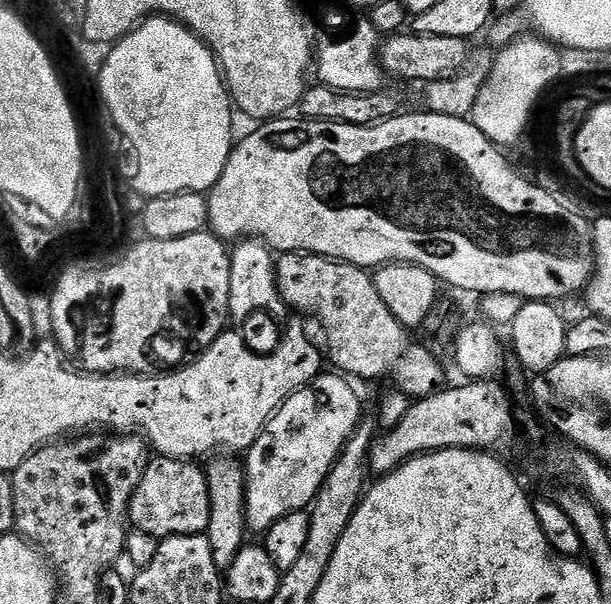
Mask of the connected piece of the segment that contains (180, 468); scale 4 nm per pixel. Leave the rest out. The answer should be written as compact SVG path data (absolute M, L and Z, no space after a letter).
M153 459L128 503L127 523L135 531L157 538L207 533L210 522L208 478L205 469L198 465L190 460Z

